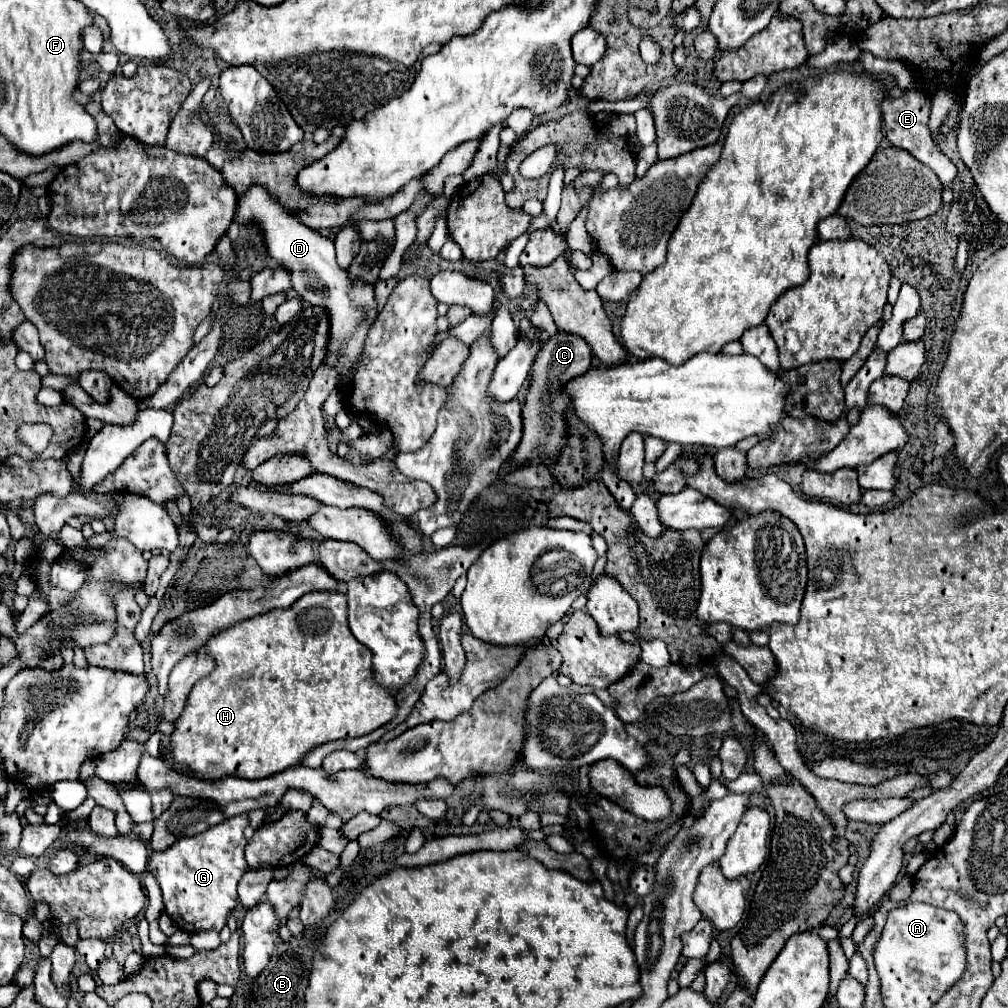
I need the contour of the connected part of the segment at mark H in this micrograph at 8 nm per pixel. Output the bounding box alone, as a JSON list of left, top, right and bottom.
[170,591,396,779]

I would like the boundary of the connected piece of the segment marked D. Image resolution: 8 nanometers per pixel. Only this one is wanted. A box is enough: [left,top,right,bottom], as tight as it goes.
[236,185,376,397]

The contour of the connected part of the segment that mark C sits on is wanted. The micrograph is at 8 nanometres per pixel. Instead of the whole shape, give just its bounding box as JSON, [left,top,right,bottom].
[514,331,592,463]

